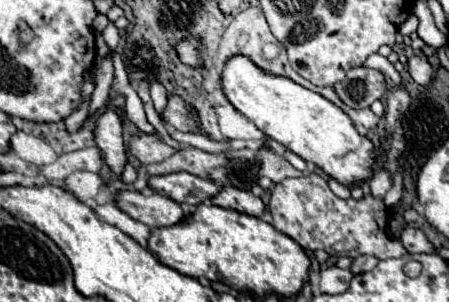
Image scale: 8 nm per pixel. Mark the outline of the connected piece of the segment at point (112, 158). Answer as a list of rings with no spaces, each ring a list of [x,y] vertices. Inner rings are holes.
[[[105,108],[97,118],[95,118],[95,128],[93,128],[95,144],[103,154],[105,164],[111,168],[115,176],[121,176],[125,166],[129,164],[127,148],[123,144],[123,126],[121,118],[113,108]]]

